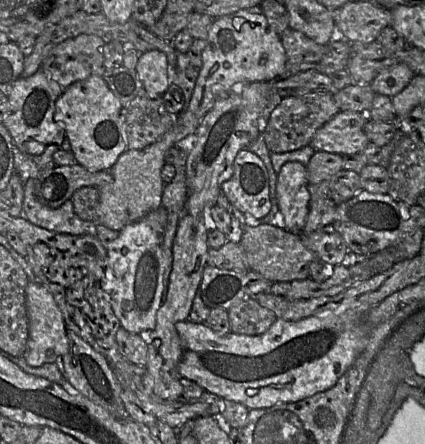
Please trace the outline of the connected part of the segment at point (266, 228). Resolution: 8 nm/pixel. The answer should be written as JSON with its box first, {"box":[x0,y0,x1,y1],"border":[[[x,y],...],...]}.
{"box":[239,224,316,282],"border":[[[271,224],[245,225],[239,244],[244,250],[249,270],[273,282],[290,282],[309,278],[310,264],[316,258],[302,242],[299,233],[291,233]]]}

